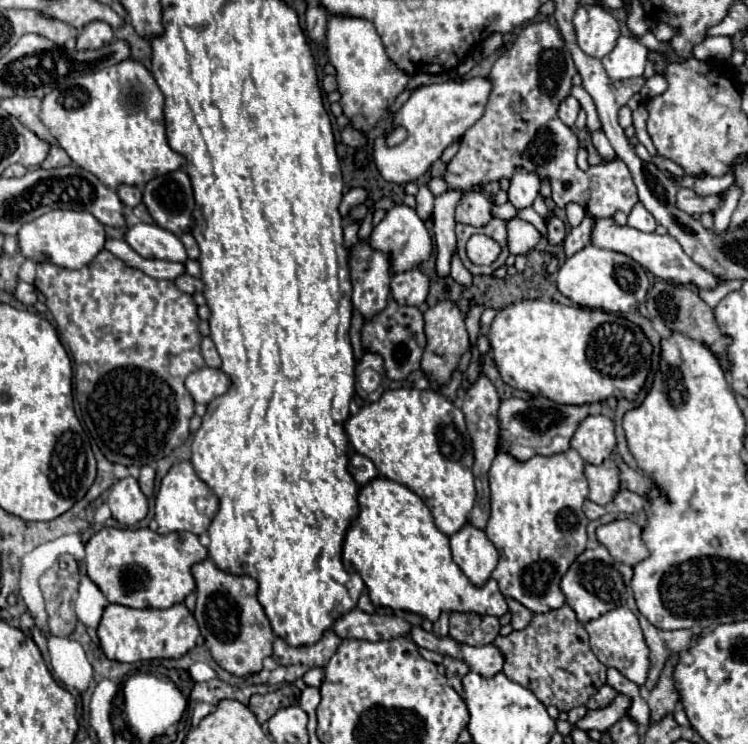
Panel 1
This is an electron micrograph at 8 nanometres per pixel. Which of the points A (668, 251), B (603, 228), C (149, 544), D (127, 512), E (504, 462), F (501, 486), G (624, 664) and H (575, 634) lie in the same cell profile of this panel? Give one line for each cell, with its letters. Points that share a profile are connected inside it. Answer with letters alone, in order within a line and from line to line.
A B
C
D
E F
G
H

